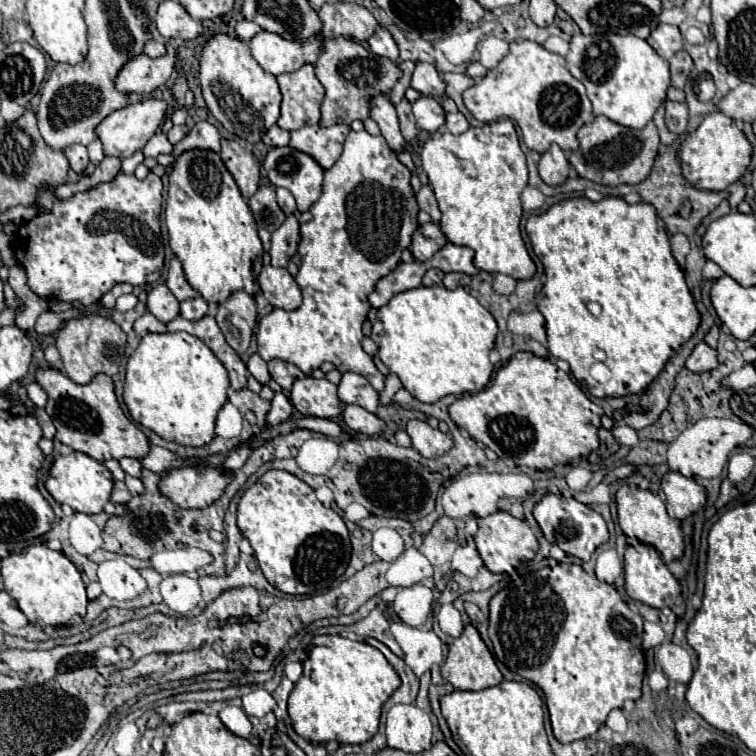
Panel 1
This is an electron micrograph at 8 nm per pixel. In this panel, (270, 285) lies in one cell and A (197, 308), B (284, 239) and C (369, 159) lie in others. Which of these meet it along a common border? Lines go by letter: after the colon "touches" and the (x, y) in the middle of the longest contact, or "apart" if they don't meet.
A: apart
B: touches (278, 266)
C: touches (301, 300)

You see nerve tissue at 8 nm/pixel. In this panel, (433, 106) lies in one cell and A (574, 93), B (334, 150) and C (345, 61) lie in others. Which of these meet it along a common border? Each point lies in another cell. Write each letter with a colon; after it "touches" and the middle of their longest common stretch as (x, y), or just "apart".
A: apart
B: apart
C: apart

